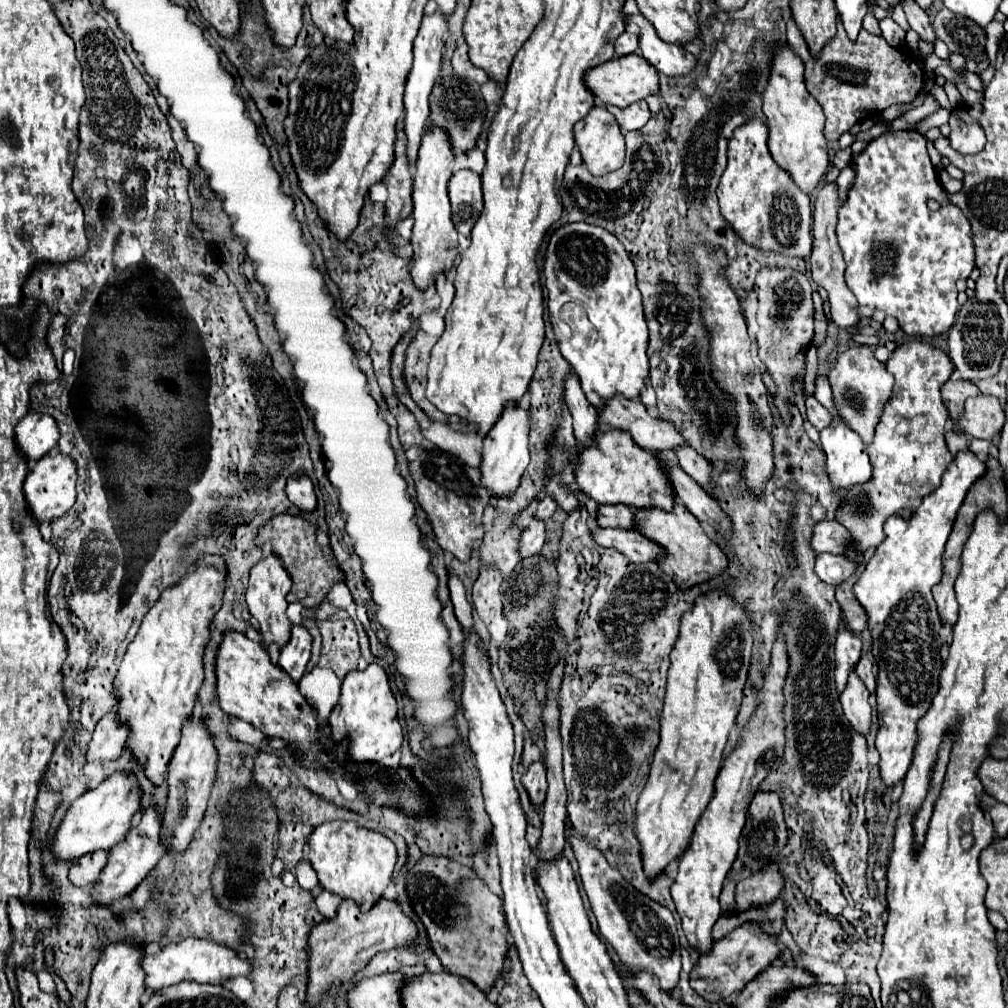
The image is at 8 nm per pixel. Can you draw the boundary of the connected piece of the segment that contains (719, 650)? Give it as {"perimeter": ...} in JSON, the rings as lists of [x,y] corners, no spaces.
{"perimeter":[[[710,591],[696,599],[692,611],[684,615],[680,637],[670,653],[672,665],[660,715],[660,743],[652,761],[648,787],[638,799],[636,837],[640,839],[648,877],[658,875],[670,861],[682,855],[694,825],[712,799],[722,749],[740,711],[750,649],[750,621],[730,595]]]}

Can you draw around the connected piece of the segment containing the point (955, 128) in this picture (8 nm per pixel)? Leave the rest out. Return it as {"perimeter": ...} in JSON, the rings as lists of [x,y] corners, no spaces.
{"perimeter":[[[958,105],[950,113],[950,145],[958,153],[974,155],[980,153],[986,145],[986,135],[982,125],[968,113],[966,105]]]}

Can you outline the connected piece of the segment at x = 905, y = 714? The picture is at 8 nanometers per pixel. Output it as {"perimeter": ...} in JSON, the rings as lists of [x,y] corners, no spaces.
{"perimeter":[[[970,451],[958,453],[950,463],[936,491],[922,499],[910,521],[890,517],[884,523],[886,539],[876,547],[872,559],[864,567],[854,585],[854,595],[868,615],[872,635],[872,655],[878,663],[876,699],[878,699],[878,735],[876,749],[880,753],[880,775],[886,785],[904,779],[916,743],[916,719],[928,711],[932,695],[936,695],[942,657],[942,639],[938,635],[942,621],[930,589],[942,577],[942,551],[948,541],[956,513],[970,485],[986,471],[986,465]]]}

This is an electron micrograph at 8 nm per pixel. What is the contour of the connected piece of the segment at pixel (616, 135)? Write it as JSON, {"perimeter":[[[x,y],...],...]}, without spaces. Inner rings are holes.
{"perimeter":[[[594,107],[574,125],[574,141],[592,175],[612,173],[624,163],[624,135],[604,107]]]}

